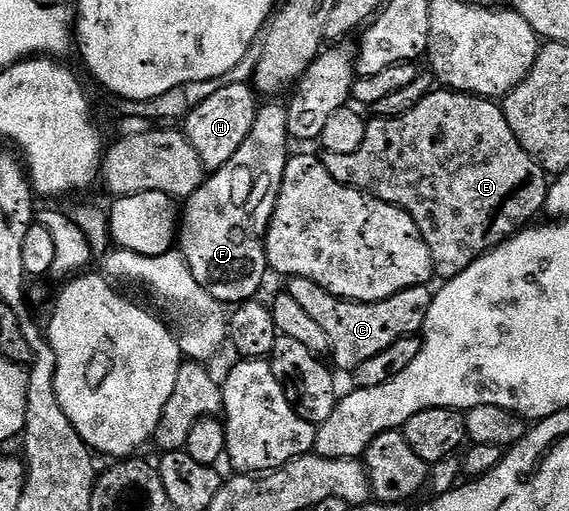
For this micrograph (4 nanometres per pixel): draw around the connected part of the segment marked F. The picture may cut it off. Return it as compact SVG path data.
M263 104L256 115L256 123L252 123L248 139L240 143L240 151L236 151L228 163L217 166L202 182L201 187L192 196L185 198L186 210L183 208L180 213L177 244L196 283L200 283L200 287L221 301L223 306L237 307L243 301L252 301L259 296L258 288L268 274L266 232L276 211L276 199L280 195L286 163L292 153L290 145L292 146L292 138L288 131L286 105Z

